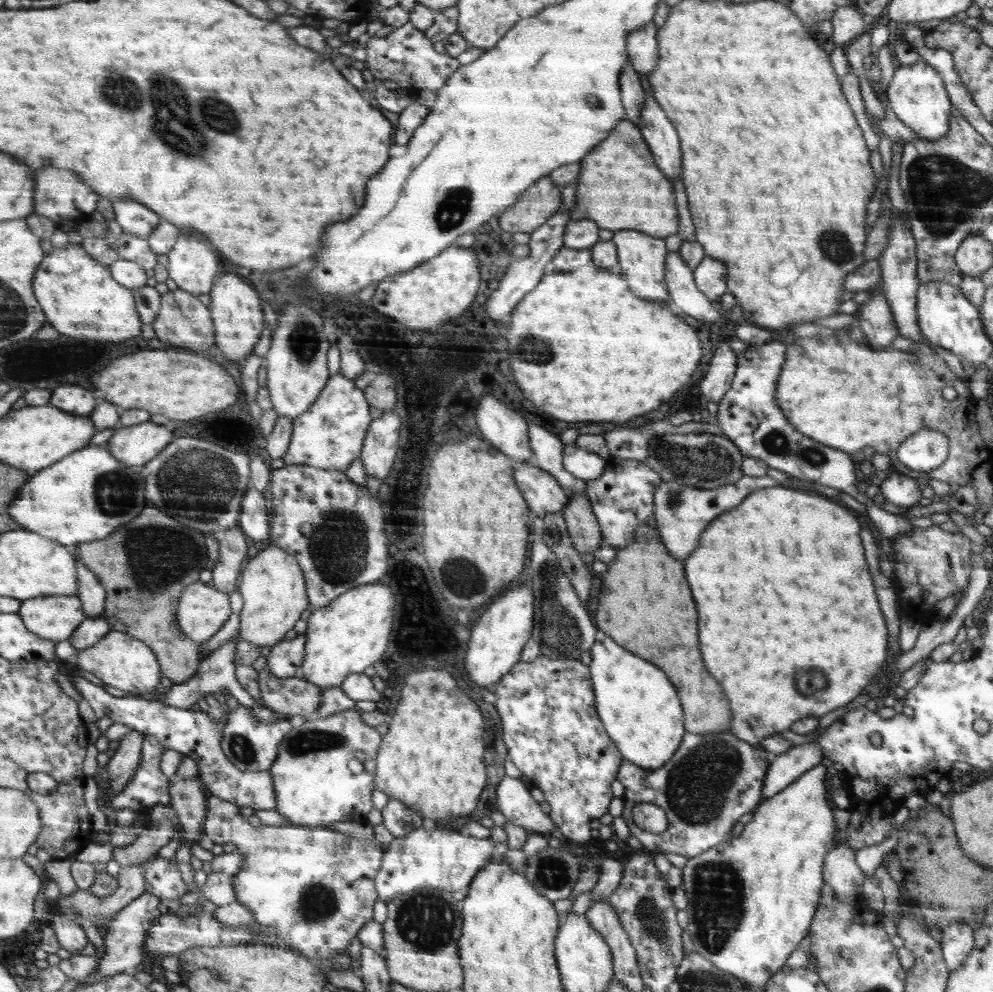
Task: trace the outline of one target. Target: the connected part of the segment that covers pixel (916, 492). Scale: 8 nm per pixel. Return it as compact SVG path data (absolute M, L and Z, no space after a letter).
M891 473L879 485L886 500L901 506L915 506L921 496L921 486L902 473Z

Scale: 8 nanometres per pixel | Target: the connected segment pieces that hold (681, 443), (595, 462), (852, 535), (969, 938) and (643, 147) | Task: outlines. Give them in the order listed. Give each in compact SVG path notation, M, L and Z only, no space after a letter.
M709 432L650 436L650 450L644 462L662 477L662 481L715 490L742 477L743 454L728 437L723 441Z
M575 443L564 445L562 447L562 464L564 468L582 480L592 480L600 477L606 460L601 456L588 452L575 445Z
M776 486L776 488L766 488L766 490L756 492L756 496L748 496L748 500L744 500L740 508L734 508L732 512L726 512L724 516L720 516L720 520L716 520L716 524L712 524L712 528L704 532L702 558L700 558L700 548L696 548L696 552L692 552L692 556L684 562L688 564L688 582L692 584L692 592L696 592L696 604L700 604L700 630L702 630L704 660L708 660L708 668L712 668L712 676L716 676L716 680L724 684L724 690L728 692L728 700L732 700L732 712L736 712L736 720L732 720L730 731L756 748L761 748L762 742L768 736L790 729L794 722L806 716L821 718L837 710L837 707L846 707L848 702L853 701L858 696L858 692L862 692L862 688L876 676L876 672L886 660L888 630L880 614L876 596L874 596L874 586L872 586L872 578L864 560L864 550L862 550L858 532L860 530L858 530L856 518L842 506L834 504L832 500L818 494L808 494L808 492L804 494L800 490Z
M956 921L956 923L949 924L941 931L944 960L947 960L947 968L951 971L959 970L974 950L974 929L961 921Z
M625 118L595 148L588 160L578 162L576 205L570 209L572 221L590 218L613 233L632 230L658 239L677 234L678 212L672 184L654 164L640 128Z

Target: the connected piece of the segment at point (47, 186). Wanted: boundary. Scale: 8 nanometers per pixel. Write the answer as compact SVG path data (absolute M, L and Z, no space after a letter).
M48 168L38 174L38 196L36 196L36 214L48 216L52 220L66 219L77 223L83 218L90 217L99 210L101 194L95 188L88 186L80 178L78 172L62 170L62 168Z

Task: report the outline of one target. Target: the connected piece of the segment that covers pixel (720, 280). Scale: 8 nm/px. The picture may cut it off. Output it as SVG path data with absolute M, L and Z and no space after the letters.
M705 256L694 270L695 284L710 300L718 299L727 292L727 273L726 263Z

